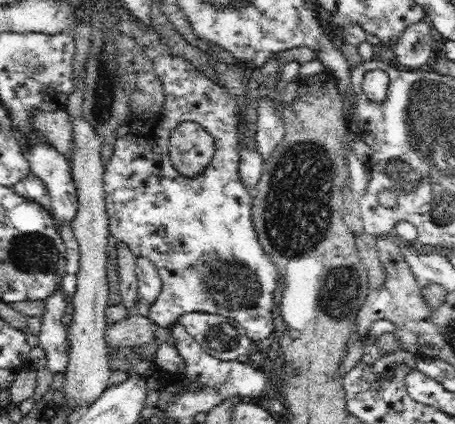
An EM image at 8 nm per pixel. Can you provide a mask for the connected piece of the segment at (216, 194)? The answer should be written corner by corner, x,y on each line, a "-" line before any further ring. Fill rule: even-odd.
157,52
153,59
153,64
156,73
160,76
160,81
164,85
165,101
162,103
162,109
160,109
159,112
146,115
146,117
135,115
135,113
131,113
131,109
129,109
126,119
124,119
124,121
120,123
120,127
118,127
115,146
110,156
110,161
108,161
108,165
105,166
105,172
103,173
105,206
107,214
109,215
109,232
117,241
124,242
128,245
136,257
145,257
152,261
159,271
162,282
160,295
154,300
154,303
149,305
149,318
154,324
160,327
170,328
184,313
203,311
229,317
233,322
242,325
247,331
248,337
250,337
254,343
260,339
266,339
266,337
270,337
274,332
274,323
272,322
272,307
274,301
272,298
274,297
274,289
279,279
279,271
275,264
270,261
270,256
264,251
262,244
258,241
251,218
253,196
252,193
248,191
248,188
246,188
246,184
244,184
242,178
240,178
240,140
238,140
238,115
240,115
240,110
238,110
234,98
228,94
226,88
222,88
220,84
208,78
204,72
198,71
196,66
181,56
172,56
170,53
-
182,122
196,122
202,125
215,139
216,152
212,157
213,161
206,167
206,170
201,175
196,177
184,177
172,167
172,162
170,162
169,159
170,135
172,131
178,127
178,124

